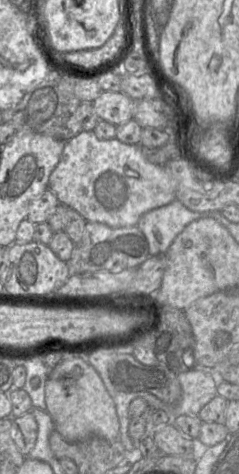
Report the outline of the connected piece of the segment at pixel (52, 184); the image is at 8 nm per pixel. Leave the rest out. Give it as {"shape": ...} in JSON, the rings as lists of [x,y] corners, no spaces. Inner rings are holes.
{"shape":[[[81,131],[65,142],[60,161],[50,175],[48,189],[55,193],[60,204],[77,211],[87,222],[99,222],[112,228],[137,226],[142,215],[176,199],[174,179],[169,171],[146,160],[142,146],[124,144],[117,138],[101,140],[94,131]]]}

